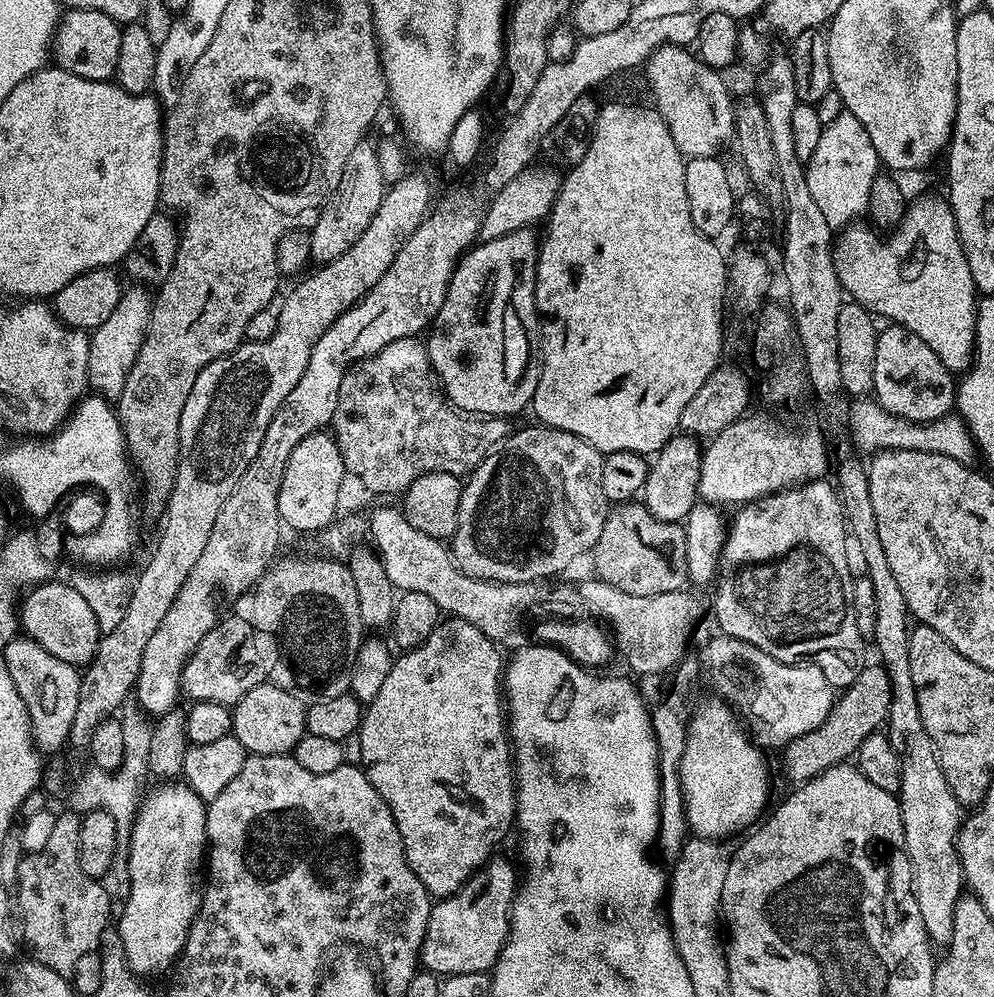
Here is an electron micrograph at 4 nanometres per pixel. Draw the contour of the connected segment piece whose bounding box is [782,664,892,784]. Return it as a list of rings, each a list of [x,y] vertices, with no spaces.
[[[868,664],[859,672],[858,678],[832,704],[826,722],[818,730],[796,738],[785,745],[784,768],[793,783],[801,784],[816,777],[822,770],[832,765],[841,764],[853,757],[872,732],[879,731],[888,719],[890,702],[892,701],[892,683],[888,672],[881,664]]]

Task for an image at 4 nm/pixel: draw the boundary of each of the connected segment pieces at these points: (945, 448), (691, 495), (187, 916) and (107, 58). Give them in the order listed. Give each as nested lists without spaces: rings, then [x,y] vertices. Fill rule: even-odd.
[[[860,398],[851,405],[848,413],[848,428],[850,433],[852,432],[851,443],[861,453],[875,454],[890,448],[922,450],[934,454],[946,454],[966,465],[971,465],[972,459],[977,459],[978,456],[976,440],[972,437],[972,431],[968,429],[968,424],[959,414],[949,414],[929,424],[915,424],[890,414],[883,406],[876,403],[875,399]]]
[[[687,434],[671,436],[663,450],[655,453],[648,466],[648,477],[642,493],[642,502],[654,518],[671,524],[680,524],[686,519],[692,507],[698,503],[703,457],[701,441]]]
[[[160,782],[157,785],[157,788],[147,789],[133,822],[128,844],[130,894],[128,900],[123,901],[124,913],[118,923],[118,931],[126,950],[126,962],[130,962],[130,970],[134,970],[141,978],[160,976],[180,959],[192,922],[200,913],[200,904],[204,901],[202,869],[206,864],[208,842],[206,801],[198,798],[190,785],[183,782]]]
[[[74,8],[65,11],[56,27],[54,43],[50,49],[55,67],[66,70],[78,78],[111,81],[116,74],[118,54],[122,43],[121,25],[114,18],[98,10]]]

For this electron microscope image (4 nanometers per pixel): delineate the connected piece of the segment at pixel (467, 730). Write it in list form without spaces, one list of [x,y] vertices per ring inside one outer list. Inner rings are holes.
[[[455,618],[441,619],[440,624],[432,631],[430,638],[416,648],[407,649],[392,661],[390,674],[386,674],[386,682],[382,682],[382,690],[378,690],[378,698],[374,698],[364,708],[364,717],[360,720],[358,739],[360,742],[360,764],[366,778],[378,790],[378,794],[386,802],[394,822],[398,826],[400,839],[404,841],[406,862],[414,874],[426,886],[428,895],[433,898],[453,896],[489,860],[493,859],[496,847],[504,840],[504,835],[514,828],[516,818],[516,774],[510,729],[506,723],[506,700],[502,695],[502,677],[506,667],[505,657],[500,657],[501,649],[495,640],[486,638],[478,626],[470,626],[470,622]]]

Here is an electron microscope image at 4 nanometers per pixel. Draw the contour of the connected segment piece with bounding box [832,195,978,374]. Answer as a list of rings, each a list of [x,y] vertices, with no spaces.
[[[943,195],[940,196],[920,196],[916,201],[909,203],[904,210],[904,217],[900,219],[900,223],[887,233],[888,236],[883,240],[881,233],[875,227],[869,226],[864,222],[853,222],[843,229],[835,237],[834,247],[832,249],[832,257],[834,258],[834,266],[836,273],[840,279],[840,285],[844,287],[845,293],[855,303],[861,304],[863,308],[875,314],[877,317],[885,316],[885,321],[891,322],[893,325],[910,330],[914,334],[918,334],[918,338],[922,338],[922,342],[926,342],[926,346],[930,346],[930,350],[934,350],[934,354],[938,354],[938,358],[942,358],[942,366],[946,366],[953,374],[963,374],[968,371],[976,350],[976,309],[978,307],[978,293],[976,283],[970,274],[970,262],[966,262],[966,254],[964,247],[960,241],[958,234],[958,226],[956,219],[952,213],[952,206],[948,203]]]

